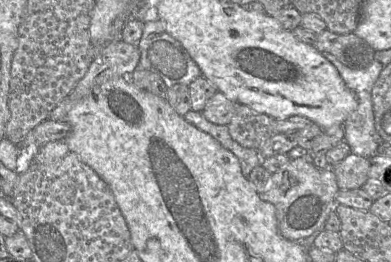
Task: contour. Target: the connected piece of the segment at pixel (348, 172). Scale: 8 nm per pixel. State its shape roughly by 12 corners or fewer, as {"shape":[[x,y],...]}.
{"shape":[[350,153],[333,166],[340,190],[363,187],[370,159]]}

